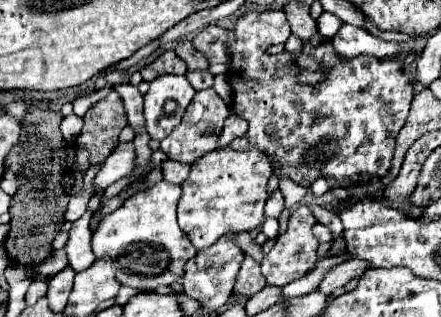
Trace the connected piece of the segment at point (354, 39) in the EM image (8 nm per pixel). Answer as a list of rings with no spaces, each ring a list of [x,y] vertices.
[[[342,25],[334,35],[332,43],[338,55],[344,59],[354,59],[358,55],[374,55],[378,59],[384,59],[384,57],[394,57],[400,49],[398,43],[382,41],[370,35],[366,29],[354,25]]]

